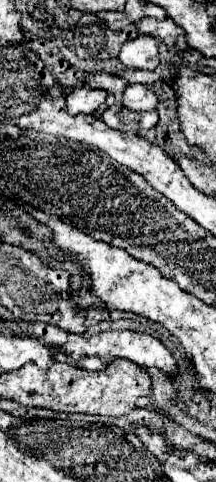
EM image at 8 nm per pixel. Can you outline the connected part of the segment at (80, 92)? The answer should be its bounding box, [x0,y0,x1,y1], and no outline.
[67,87,107,113]

